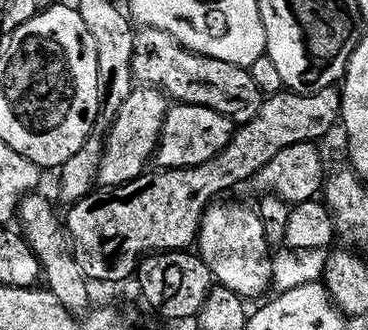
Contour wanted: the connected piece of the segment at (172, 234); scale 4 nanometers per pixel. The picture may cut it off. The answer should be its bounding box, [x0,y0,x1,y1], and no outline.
[65,87,343,283]

